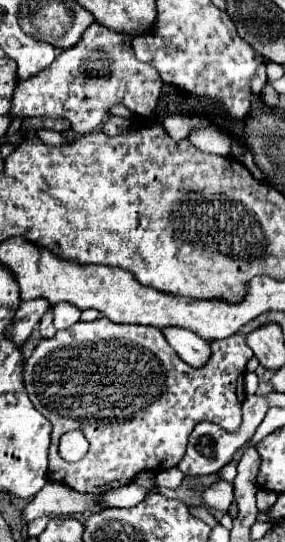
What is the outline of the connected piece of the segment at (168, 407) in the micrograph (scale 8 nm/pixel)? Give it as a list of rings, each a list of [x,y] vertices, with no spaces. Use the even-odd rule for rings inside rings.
[[[101,317],[101,319],[91,321],[91,323],[79,321],[79,323],[75,323],[73,327],[65,329],[65,331],[57,331],[57,335],[53,339],[41,339],[41,343],[35,347],[33,355],[25,361],[23,377],[25,377],[25,389],[27,389],[29,399],[33,401],[35,409],[43,417],[47,417],[51,421],[51,425],[53,425],[51,449],[49,449],[49,479],[57,481],[57,483],[65,483],[65,485],[73,487],[79,493],[103,493],[103,489],[117,489],[117,487],[129,485],[139,471],[155,471],[155,473],[159,473],[159,471],[177,467],[179,461],[185,455],[187,439],[189,439],[193,427],[199,421],[213,421],[217,425],[223,425],[227,431],[237,431],[241,427],[241,423],[243,423],[243,419],[241,419],[241,405],[243,405],[243,399],[245,399],[245,381],[243,381],[243,377],[245,377],[245,365],[247,365],[247,361],[251,357],[253,357],[253,351],[247,347],[245,335],[235,333],[235,335],[231,335],[227,339],[211,341],[211,363],[207,363],[207,367],[191,367],[191,365],[187,365],[185,361],[179,359],[179,355],[169,347],[169,343],[159,333],[159,329],[143,327],[143,325],[139,325],[139,327],[135,327],[135,325],[119,327],[119,323],[111,323],[107,317]],[[71,429],[79,429],[85,435],[85,439],[89,441],[89,453],[81,461],[77,461],[77,463],[63,461],[59,457],[59,451],[57,451],[59,437],[65,435]]]

